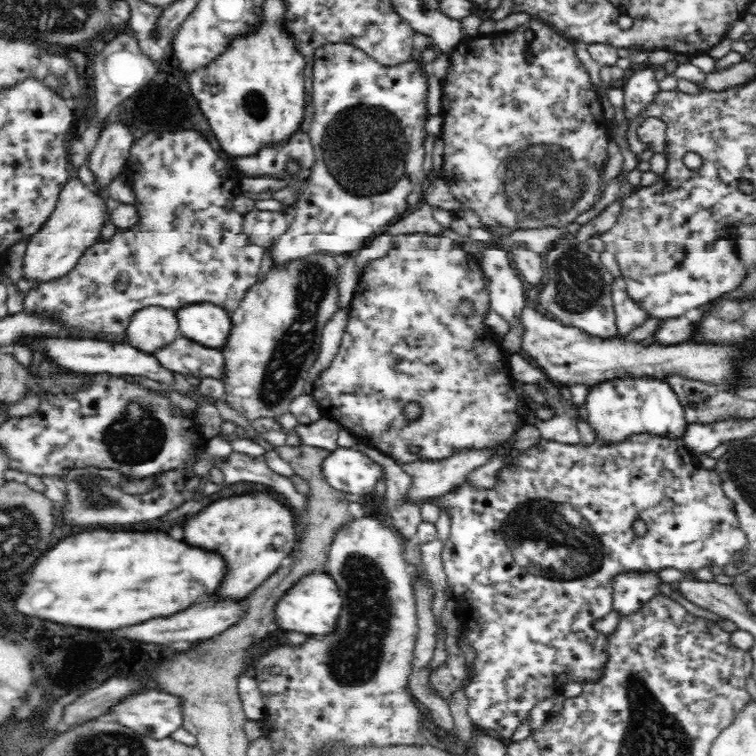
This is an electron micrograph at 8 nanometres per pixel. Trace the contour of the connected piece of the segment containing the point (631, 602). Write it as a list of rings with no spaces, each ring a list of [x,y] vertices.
[[[656,572],[623,573],[615,576],[613,583],[613,609],[630,615],[662,595],[663,581]]]

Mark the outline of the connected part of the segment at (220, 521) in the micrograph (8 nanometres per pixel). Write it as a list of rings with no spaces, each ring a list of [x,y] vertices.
[[[256,492],[246,496],[233,496],[226,500],[214,501],[212,506],[202,509],[202,512],[188,522],[186,540],[188,544],[220,552],[228,560],[228,578],[220,596],[228,596],[222,600],[248,598],[254,588],[258,589],[276,570],[283,568],[282,560],[294,552],[294,544],[298,538],[296,532],[297,516],[291,508],[276,500],[273,493]]]

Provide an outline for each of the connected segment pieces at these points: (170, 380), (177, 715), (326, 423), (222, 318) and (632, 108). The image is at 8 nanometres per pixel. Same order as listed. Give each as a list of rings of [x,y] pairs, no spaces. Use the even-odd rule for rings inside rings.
[[[42,336],[48,337],[48,340],[42,340],[42,346],[40,342],[34,342],[34,350],[42,350],[46,348],[46,354],[52,356],[52,362],[54,365],[63,368],[63,370],[76,371],[79,373],[86,374],[96,374],[96,373],[108,373],[111,375],[118,374],[138,374],[138,376],[146,376],[150,380],[156,380],[156,382],[164,382],[164,384],[174,384],[175,372],[162,366],[160,360],[155,358],[153,354],[147,354],[147,352],[142,352],[137,348],[132,348],[132,346],[126,346],[126,344],[110,344],[108,341],[102,342],[102,340],[96,340],[95,338],[62,338],[54,336]]]
[[[148,690],[142,696],[132,694],[128,702],[122,702],[114,708],[114,714],[118,714],[122,726],[162,740],[183,728],[182,709],[178,698],[169,693]]]
[[[322,417],[312,424],[300,424],[294,431],[300,435],[302,444],[331,451],[338,448],[338,432],[343,426],[333,419]]]
[[[204,302],[175,310],[179,334],[208,348],[222,349],[230,336],[230,313],[222,307]]]
[[[651,69],[630,71],[630,77],[626,85],[622,86],[626,109],[636,117],[645,116],[647,106],[661,92],[659,82]]]

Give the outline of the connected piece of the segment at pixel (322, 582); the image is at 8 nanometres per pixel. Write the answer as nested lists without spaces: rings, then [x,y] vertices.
[[[312,574],[304,578],[290,594],[286,594],[278,608],[278,630],[294,630],[310,636],[330,636],[330,628],[334,628],[334,620],[338,620],[338,608],[342,608],[342,596],[338,596],[338,584],[330,576]]]

